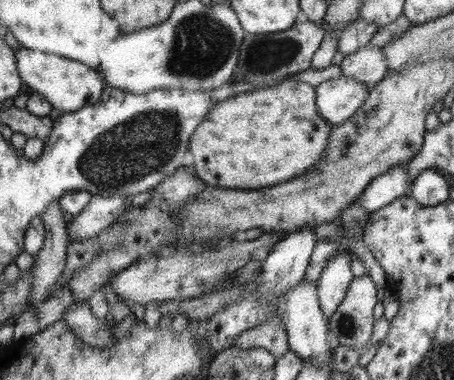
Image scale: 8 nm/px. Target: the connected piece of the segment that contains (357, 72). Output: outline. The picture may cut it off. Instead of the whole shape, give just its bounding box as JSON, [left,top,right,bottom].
[339,45,388,85]

